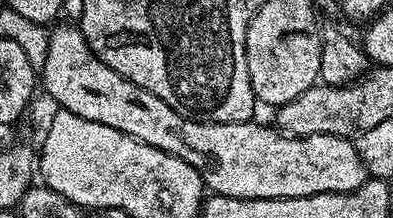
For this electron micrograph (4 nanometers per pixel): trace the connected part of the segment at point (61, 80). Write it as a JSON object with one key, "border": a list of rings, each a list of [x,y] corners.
{"border":[[[54,25],[48,31],[46,60],[39,69],[39,82],[43,90],[54,98],[58,107],[71,111],[73,115],[116,128],[152,147],[167,151],[171,156],[179,156],[179,160],[187,160],[187,164],[191,164],[191,168],[195,168],[195,172],[199,172],[205,181],[206,191],[232,198],[302,198],[323,192],[351,192],[365,182],[365,165],[363,160],[359,160],[357,147],[350,139],[326,134],[294,138],[292,134],[272,125],[260,126],[257,120],[197,122],[194,118],[184,118],[169,104],[164,104],[159,97],[147,92],[147,88],[139,88],[139,84],[131,84],[131,80],[119,76],[119,72],[107,68],[107,64],[103,64],[103,60],[91,52],[80,25],[64,25]]]}

